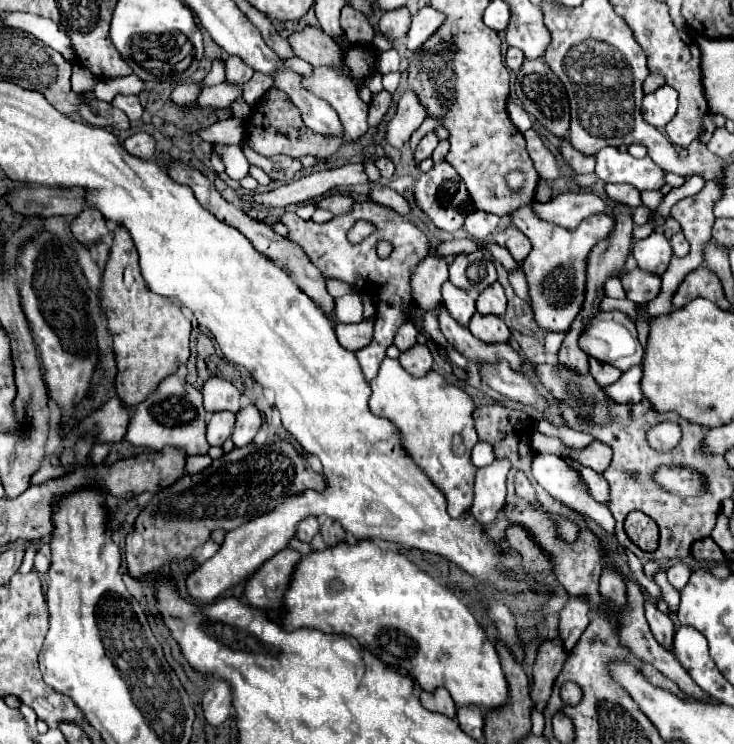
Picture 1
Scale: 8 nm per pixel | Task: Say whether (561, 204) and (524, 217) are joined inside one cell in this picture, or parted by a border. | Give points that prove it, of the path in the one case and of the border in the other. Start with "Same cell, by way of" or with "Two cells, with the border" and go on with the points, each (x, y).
Two cells, with the border (537, 202), (533, 205), (533, 210), (543, 220), (569, 230), (577, 229), (578, 225), (583, 224), (590, 217), (608, 212)

